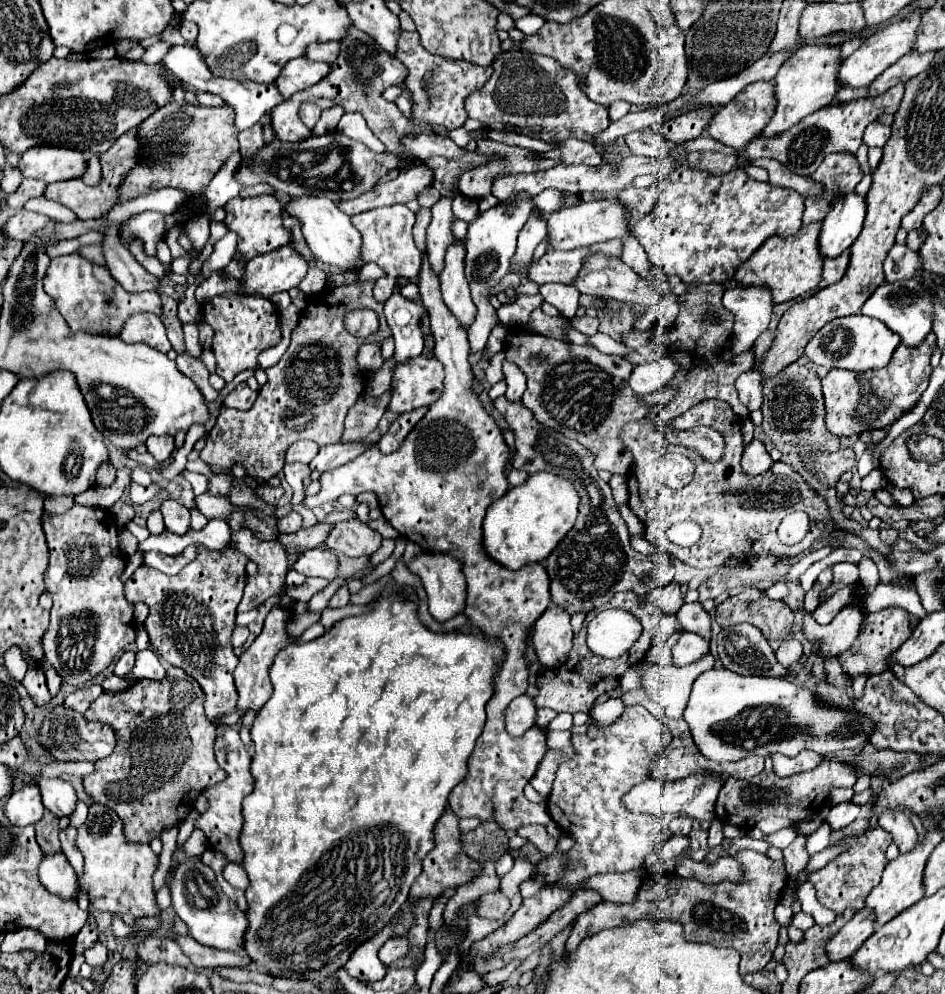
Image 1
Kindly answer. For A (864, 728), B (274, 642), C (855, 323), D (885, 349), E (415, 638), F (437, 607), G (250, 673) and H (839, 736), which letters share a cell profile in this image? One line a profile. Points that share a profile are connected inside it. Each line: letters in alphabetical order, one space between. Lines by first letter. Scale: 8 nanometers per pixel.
A H
B G
C D
E
F

